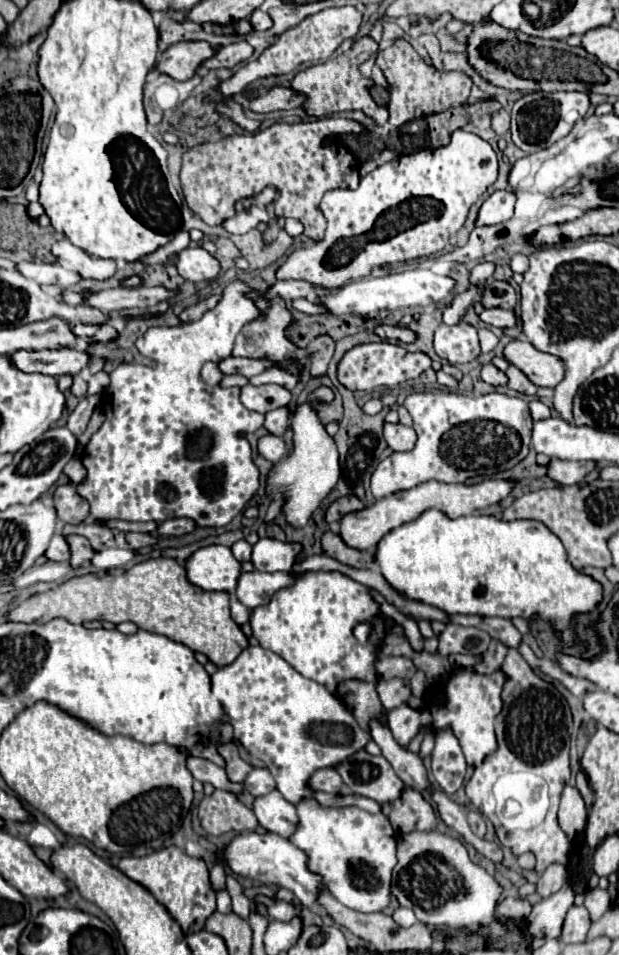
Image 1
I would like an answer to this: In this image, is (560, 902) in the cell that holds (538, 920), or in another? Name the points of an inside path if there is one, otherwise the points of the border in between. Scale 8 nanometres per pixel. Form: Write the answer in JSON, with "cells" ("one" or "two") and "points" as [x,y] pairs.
{"cells":"one","points":[[552,914]]}

